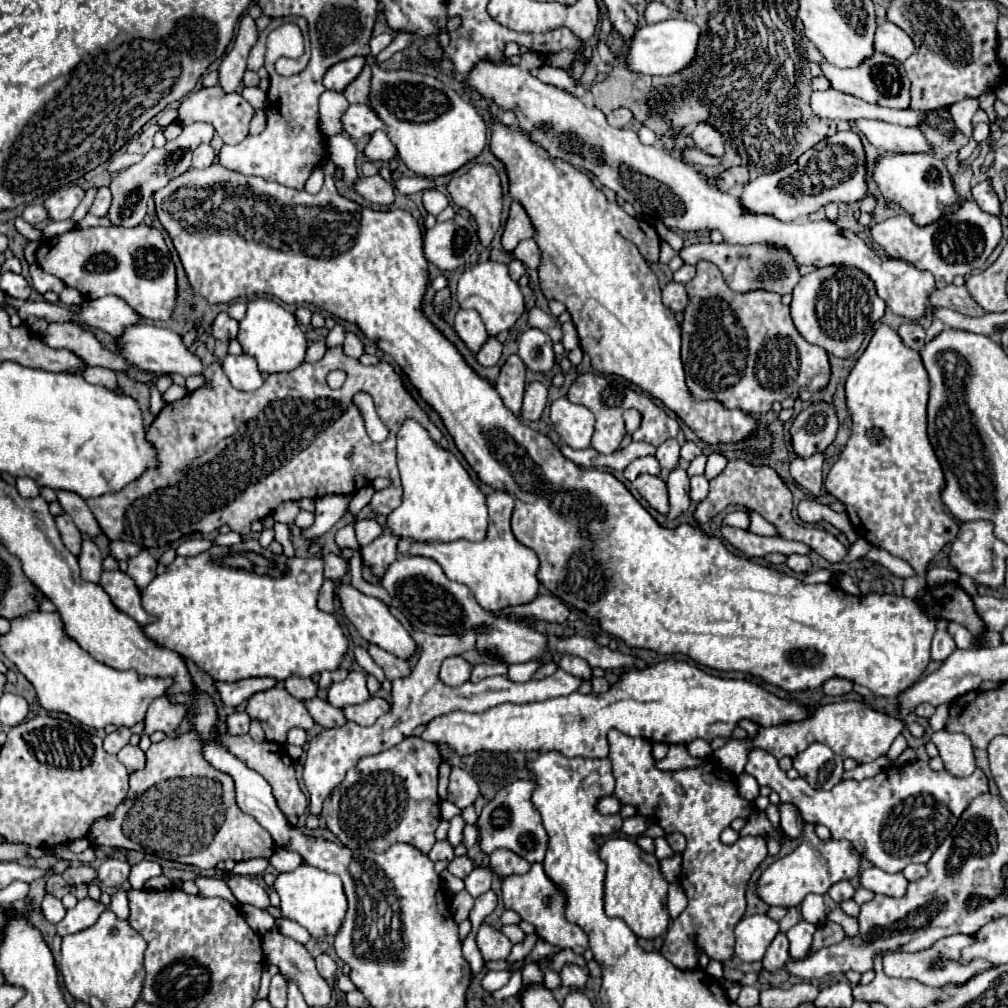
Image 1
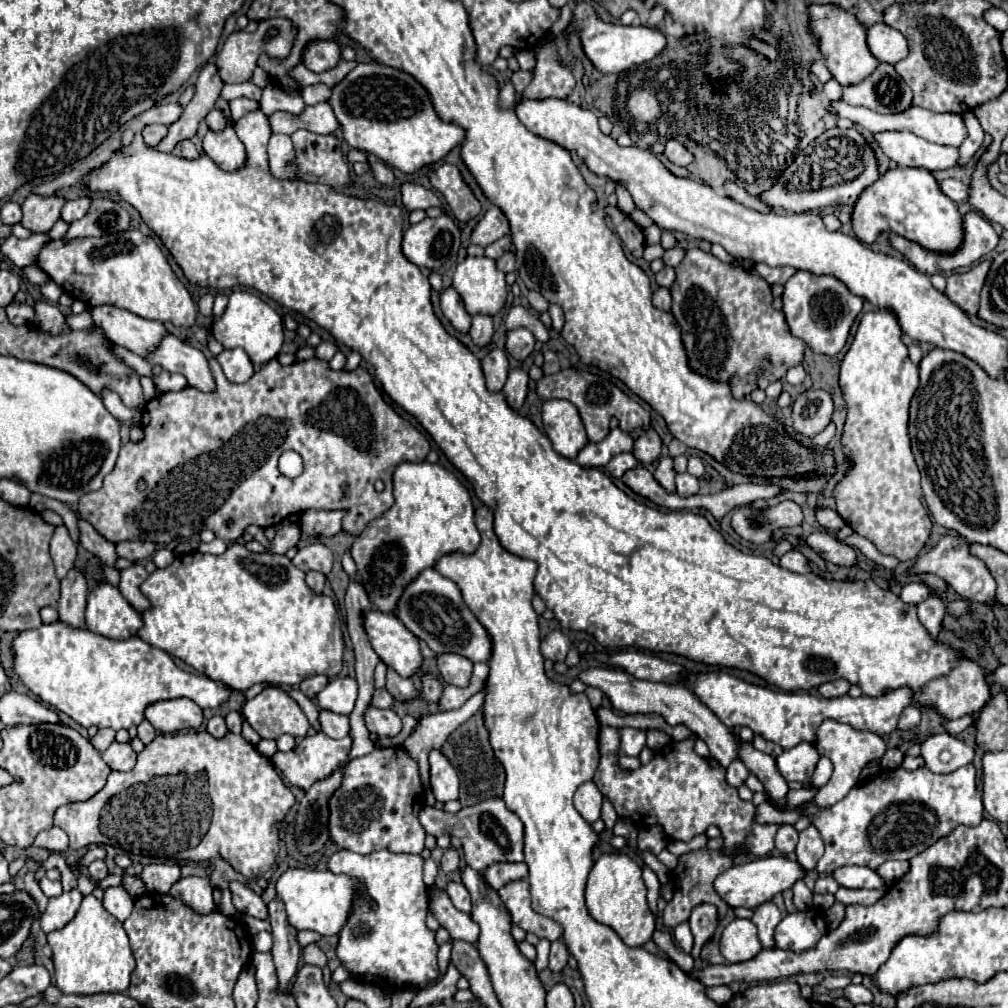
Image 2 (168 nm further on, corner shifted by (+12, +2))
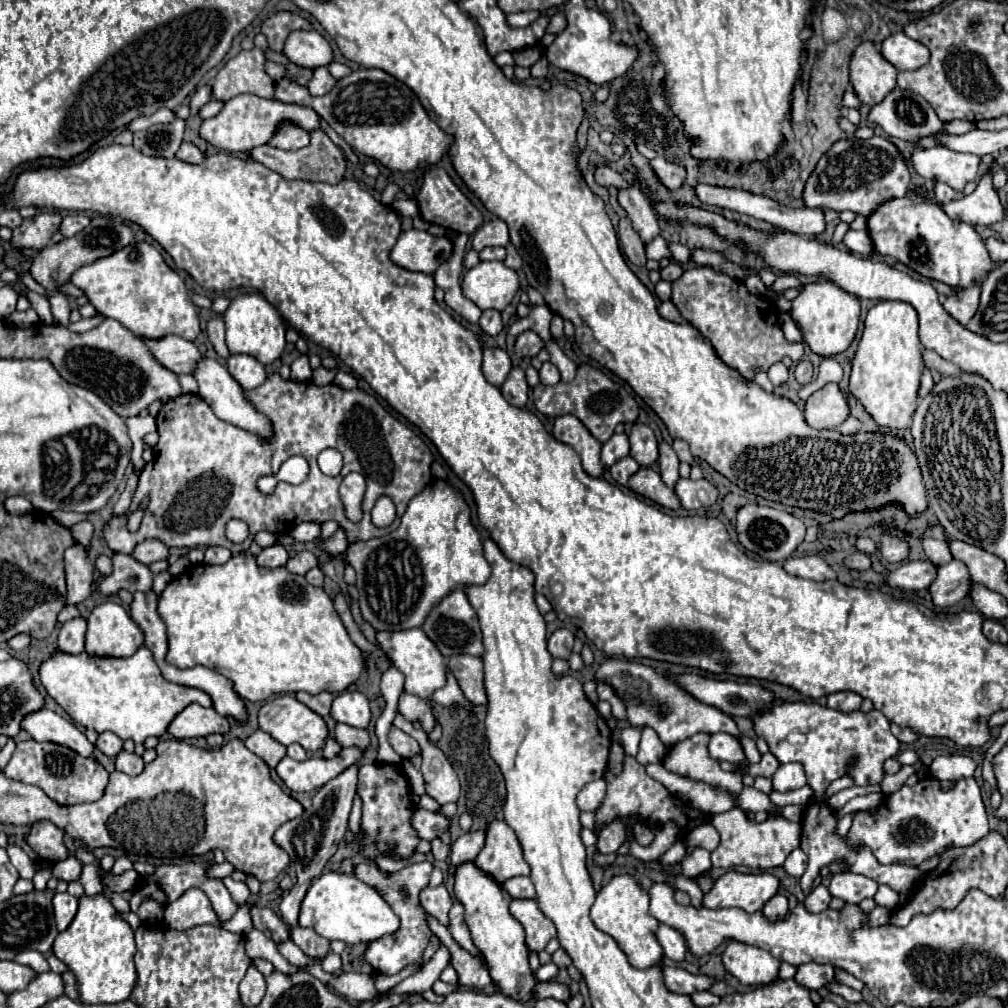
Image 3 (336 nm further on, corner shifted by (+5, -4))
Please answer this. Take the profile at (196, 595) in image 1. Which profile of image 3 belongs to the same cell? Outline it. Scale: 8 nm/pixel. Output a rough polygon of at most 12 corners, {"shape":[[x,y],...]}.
{"shape":[[251,552],[189,566],[157,610],[169,664],[251,702],[343,692],[333,600]]}

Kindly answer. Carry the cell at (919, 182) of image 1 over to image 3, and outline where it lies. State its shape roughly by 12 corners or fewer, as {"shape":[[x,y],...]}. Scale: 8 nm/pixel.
{"shape":[[925,186],[867,216],[875,252],[949,286],[993,260]]}

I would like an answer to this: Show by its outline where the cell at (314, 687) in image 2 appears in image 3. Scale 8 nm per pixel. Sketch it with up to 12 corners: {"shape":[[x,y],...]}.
{"shape":[[297,692],[297,700],[319,716],[329,714],[333,694]]}

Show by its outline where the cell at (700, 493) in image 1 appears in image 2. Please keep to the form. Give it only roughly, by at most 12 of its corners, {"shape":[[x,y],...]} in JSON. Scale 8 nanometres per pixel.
{"shape":[[676,474],[676,492],[682,498],[698,492],[698,478]]}

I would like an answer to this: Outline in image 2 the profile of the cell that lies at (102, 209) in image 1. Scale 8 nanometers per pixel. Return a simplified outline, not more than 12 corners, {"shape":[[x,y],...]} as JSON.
{"shape":[[88,196],[68,200],[62,208],[62,220],[80,220],[90,208]]}

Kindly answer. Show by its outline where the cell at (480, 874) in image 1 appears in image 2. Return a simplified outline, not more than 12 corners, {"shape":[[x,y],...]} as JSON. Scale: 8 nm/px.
{"shape":[[450,882],[446,892],[460,912],[470,912],[470,894],[460,882]]}

